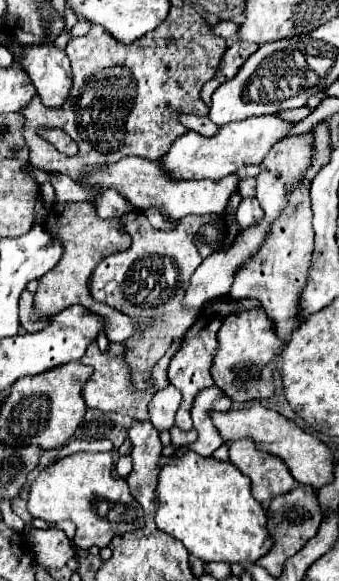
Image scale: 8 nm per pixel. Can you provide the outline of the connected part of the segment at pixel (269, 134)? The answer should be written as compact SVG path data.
M261 115L261 117L247 117L237 123L229 123L219 127L213 137L201 137L193 131L187 131L179 139L173 141L169 153L161 157L161 167L173 181L187 181L187 179L221 179L235 173L239 167L261 163L269 149L283 139L293 123L279 119L277 115Z

